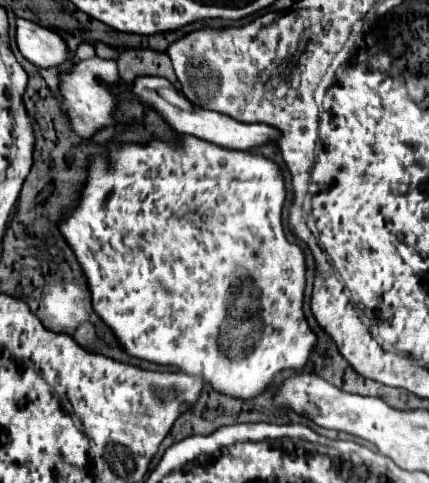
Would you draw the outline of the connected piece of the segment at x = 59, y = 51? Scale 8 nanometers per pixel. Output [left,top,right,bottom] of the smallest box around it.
[16,19,70,69]

